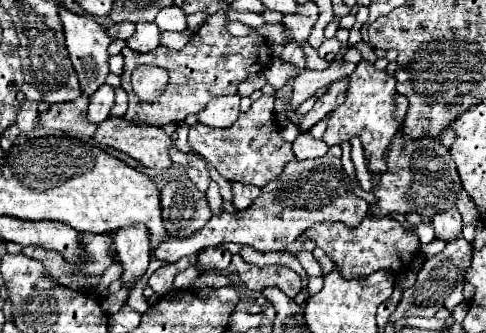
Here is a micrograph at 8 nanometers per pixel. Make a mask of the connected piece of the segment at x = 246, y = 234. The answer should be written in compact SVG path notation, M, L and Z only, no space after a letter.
M331 146L323 158L291 160L277 178L261 188L259 198L249 208L237 210L235 214L229 214L227 210L213 214L205 228L187 238L165 236L165 240L153 250L153 256L171 264L183 256L193 256L203 248L225 242L249 244L259 252L279 252L317 222L345 222L357 226L367 216L369 204L349 192L347 186L349 178L341 166L341 146Z

